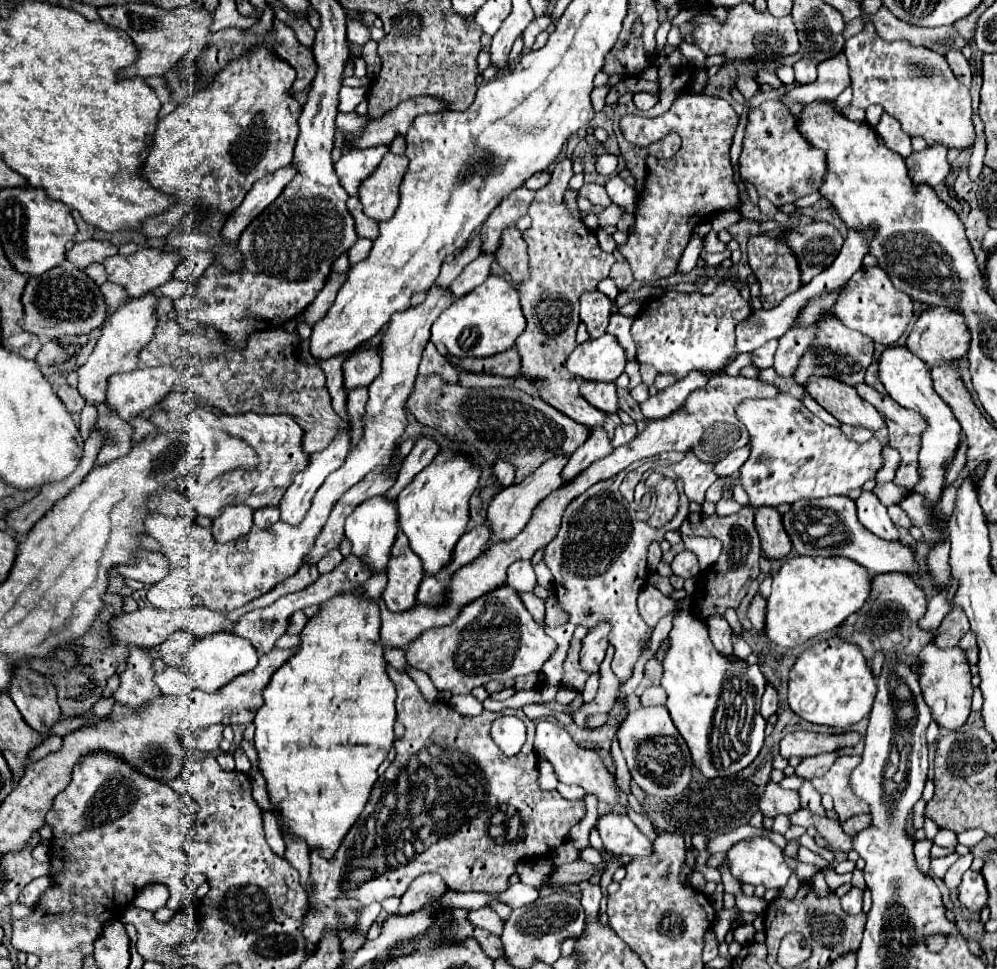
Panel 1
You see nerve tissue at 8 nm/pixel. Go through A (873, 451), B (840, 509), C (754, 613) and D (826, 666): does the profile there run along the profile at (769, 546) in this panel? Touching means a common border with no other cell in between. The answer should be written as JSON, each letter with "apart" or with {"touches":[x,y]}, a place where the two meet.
{"A":{"touches":[764,506]},"B":{"touches":[786,532]},"C":"apart","D":"apart"}

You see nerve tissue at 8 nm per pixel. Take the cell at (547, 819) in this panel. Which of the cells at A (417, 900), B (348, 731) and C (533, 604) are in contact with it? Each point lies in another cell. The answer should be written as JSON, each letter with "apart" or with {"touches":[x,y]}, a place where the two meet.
{"A":{"touches":[427,873]},"B":{"touches":[349,829]},"C":"apart"}

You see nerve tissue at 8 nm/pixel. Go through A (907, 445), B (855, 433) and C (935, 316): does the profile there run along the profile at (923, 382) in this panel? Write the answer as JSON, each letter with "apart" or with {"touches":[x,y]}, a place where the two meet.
{"A":{"touches":[921,435]},"B":"apart","C":{"touches":[917,356]}}

